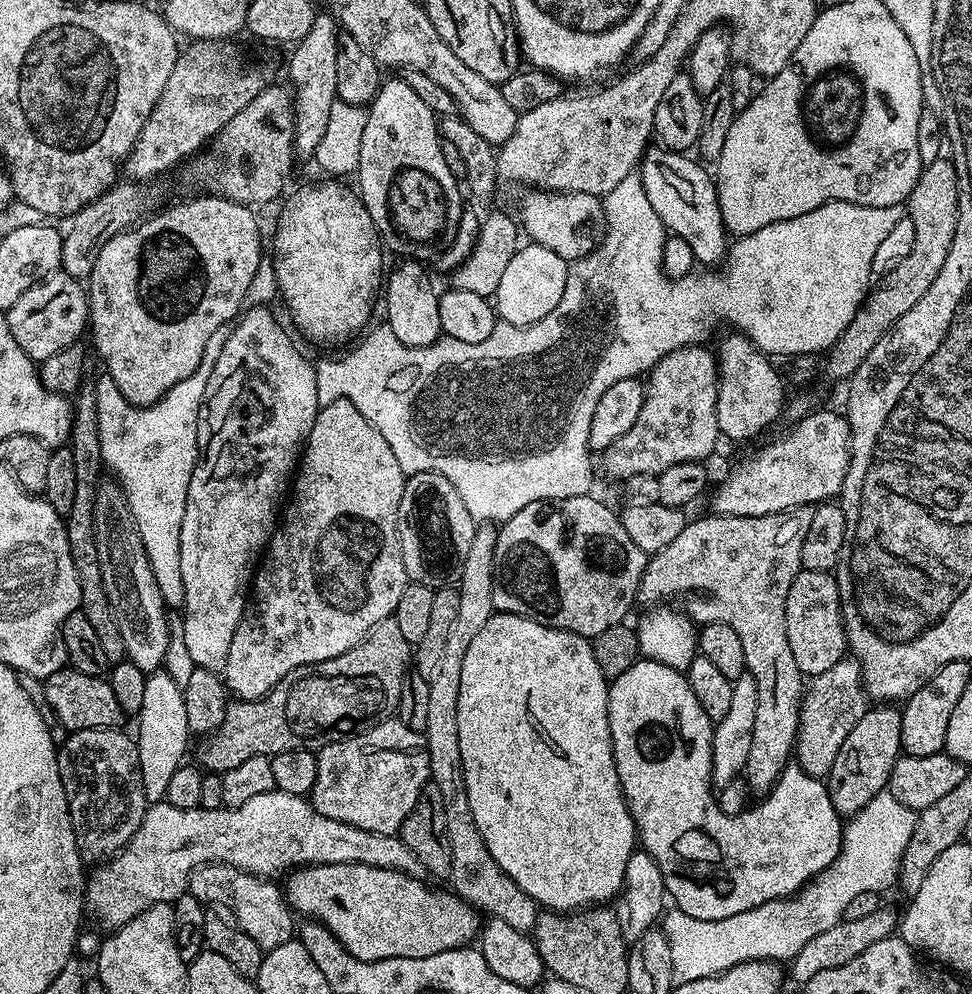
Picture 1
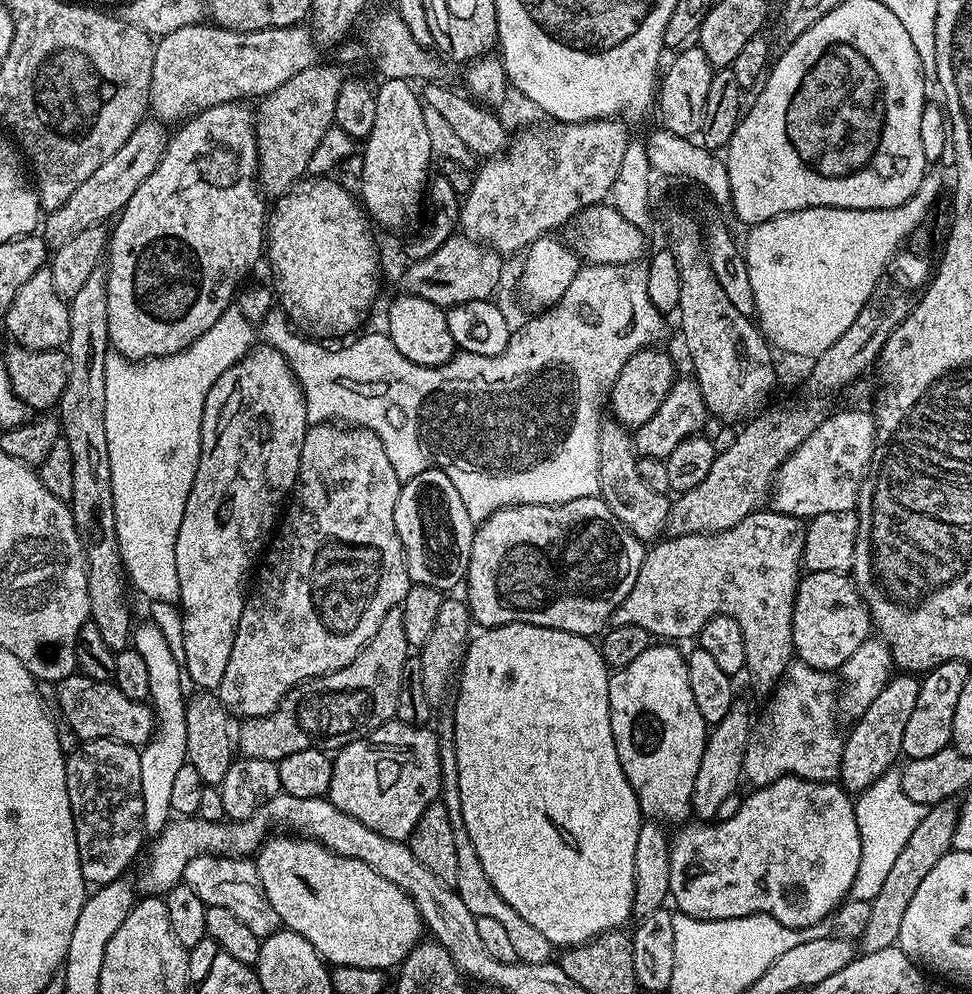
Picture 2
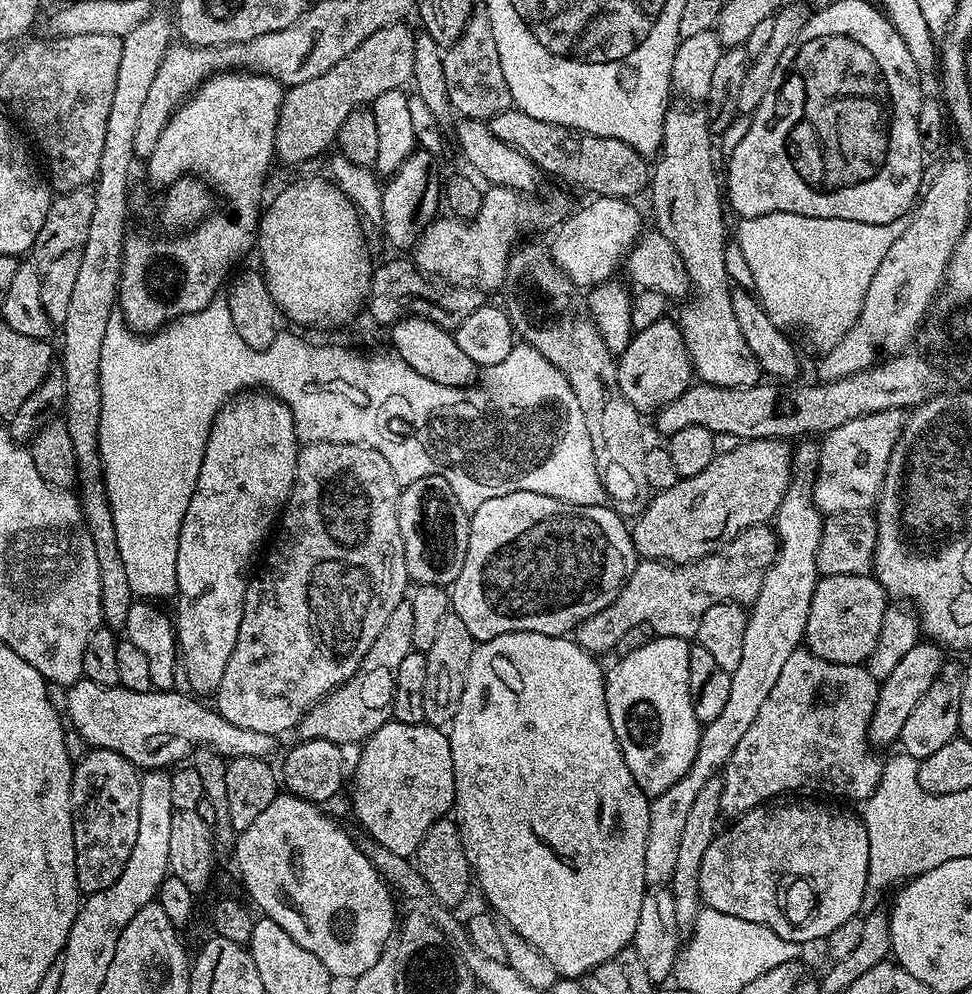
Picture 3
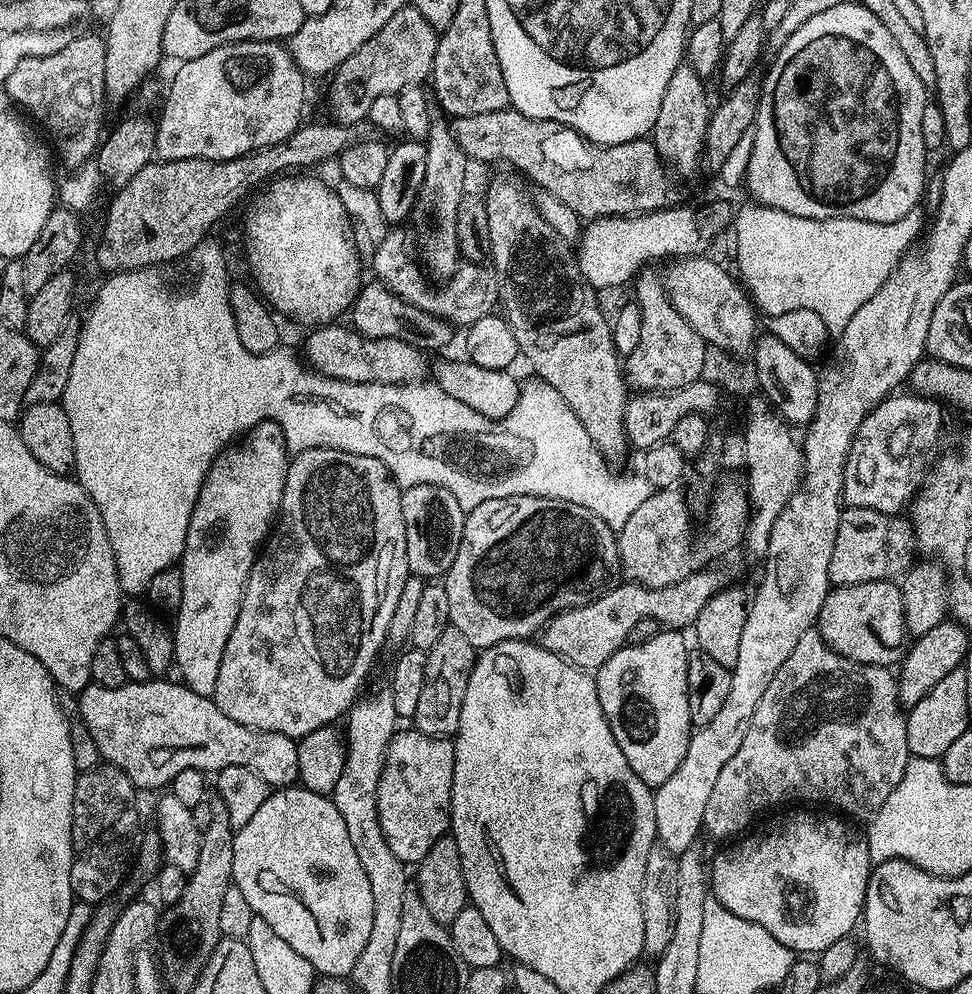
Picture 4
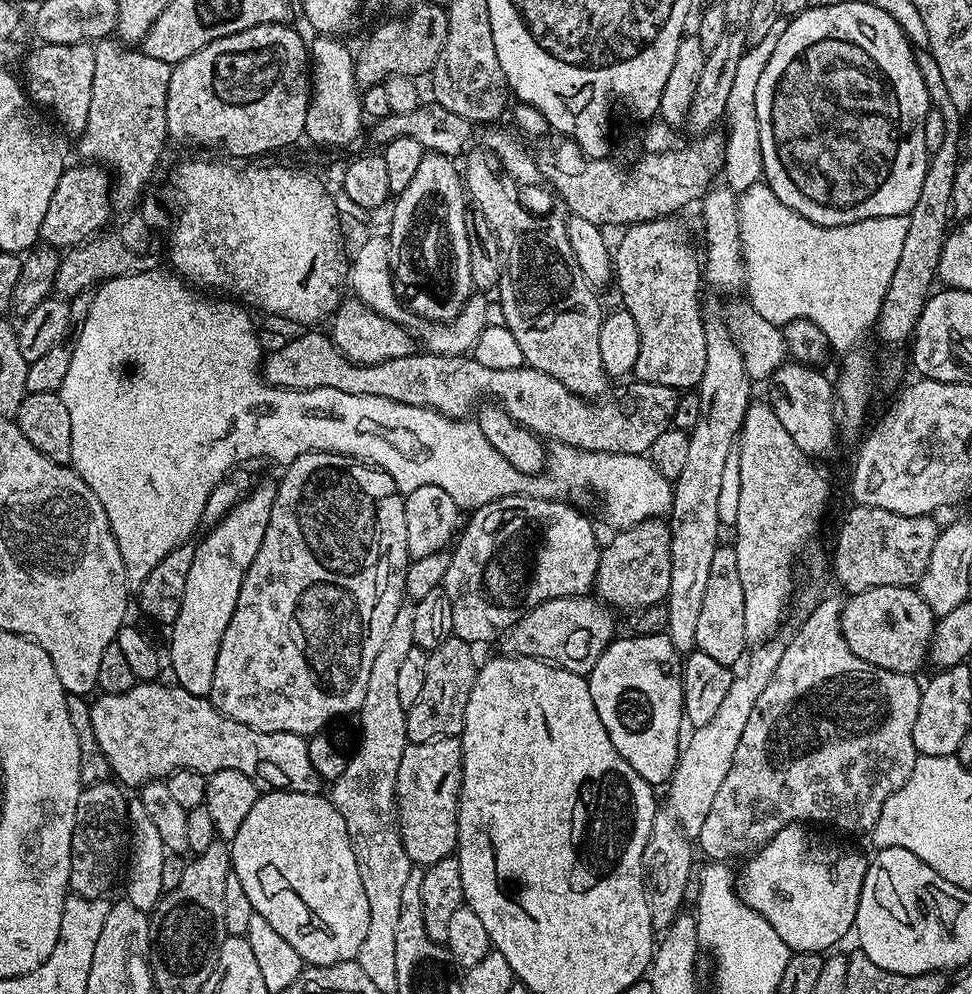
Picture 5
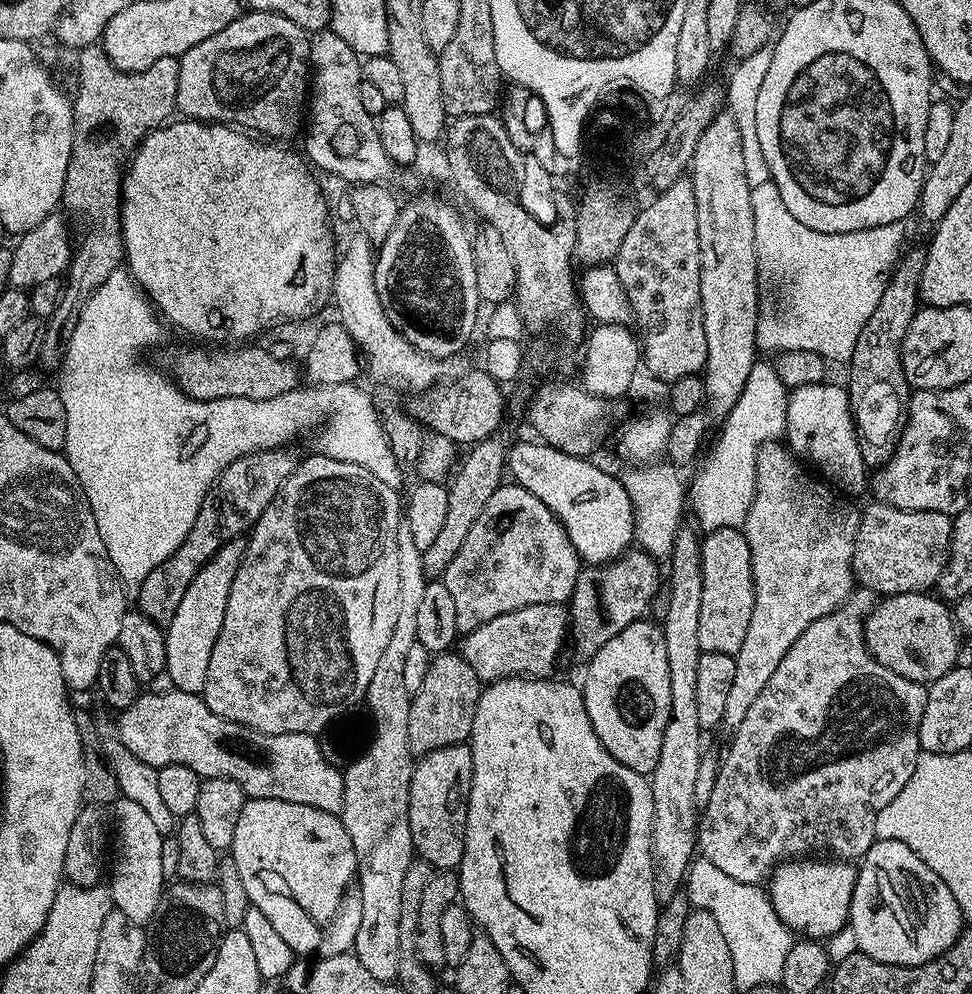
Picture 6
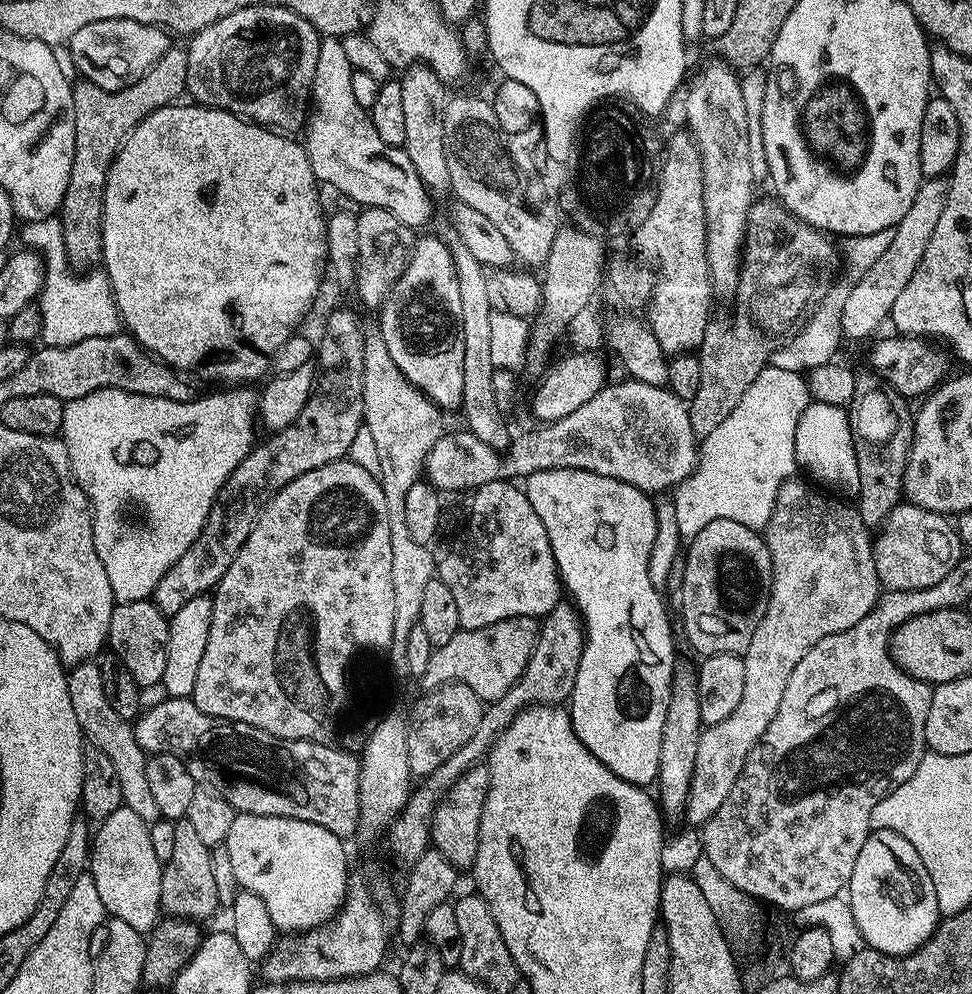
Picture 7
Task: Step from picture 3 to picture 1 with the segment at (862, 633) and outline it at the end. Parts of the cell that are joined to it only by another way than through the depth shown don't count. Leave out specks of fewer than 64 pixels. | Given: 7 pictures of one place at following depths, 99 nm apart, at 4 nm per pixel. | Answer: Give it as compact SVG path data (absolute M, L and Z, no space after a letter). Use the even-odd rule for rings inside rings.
M801 570L794 582L790 582L790 594L786 594L786 642L790 642L798 670L808 678L825 673L845 658L849 651L848 639L842 618L842 602L832 572Z

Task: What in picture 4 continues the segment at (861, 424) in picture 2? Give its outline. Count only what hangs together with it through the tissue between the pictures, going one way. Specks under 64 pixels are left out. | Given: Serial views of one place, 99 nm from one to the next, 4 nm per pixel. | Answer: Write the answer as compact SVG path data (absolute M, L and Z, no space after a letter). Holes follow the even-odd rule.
M907 394L887 396L876 409L858 426L858 434L852 443L852 449L844 471L843 503L849 508L878 510L887 516L903 513L912 503L913 496L920 491L926 473L933 463L932 451L940 440L940 427L944 424L944 412L941 401L931 396Z

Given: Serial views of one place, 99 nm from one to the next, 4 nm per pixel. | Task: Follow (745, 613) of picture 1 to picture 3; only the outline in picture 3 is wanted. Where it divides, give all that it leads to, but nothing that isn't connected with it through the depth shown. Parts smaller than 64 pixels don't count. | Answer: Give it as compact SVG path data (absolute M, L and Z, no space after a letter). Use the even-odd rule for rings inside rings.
M759 524L738 534L738 538L734 538L734 542L730 542L725 548L719 548L716 552L711 552L710 555L703 556L701 560L695 560L689 564L671 565L659 560L641 559L637 563L634 574L630 574L626 586L618 594L618 598L610 602L606 610L598 610L598 614L586 618L586 622L578 625L574 630L574 639L576 643L581 644L585 650L593 654L612 652L626 630L630 630L638 623L649 623L656 636L673 636L691 641L698 630L698 622L702 622L702 614L706 614L710 606L719 604L751 606L756 601L764 576L776 557L777 547L775 531L768 524Z

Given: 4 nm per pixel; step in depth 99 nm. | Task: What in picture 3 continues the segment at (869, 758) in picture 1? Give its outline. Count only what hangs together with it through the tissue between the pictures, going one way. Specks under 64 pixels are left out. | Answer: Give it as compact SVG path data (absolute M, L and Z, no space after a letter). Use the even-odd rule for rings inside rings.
M919 642L899 659L898 666L891 671L889 677L879 681L880 694L874 706L874 714L870 718L870 730L868 731L868 739L873 745L895 745L899 741L902 726L906 726L906 718L910 718L914 706L918 706L922 694L930 690L934 678L938 678L938 670L942 670L945 662L946 652L941 645L935 642Z

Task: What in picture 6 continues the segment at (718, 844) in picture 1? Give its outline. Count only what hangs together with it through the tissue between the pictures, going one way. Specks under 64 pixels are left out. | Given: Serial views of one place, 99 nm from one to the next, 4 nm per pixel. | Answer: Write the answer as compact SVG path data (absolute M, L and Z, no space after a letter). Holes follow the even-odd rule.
M648 618L635 620L626 630L622 630L606 646L602 646L596 655L591 657L588 673L584 676L582 691L586 714L594 726L594 734L610 750L622 766L641 774L651 774L658 762L662 749L663 731L671 718L670 706L670 666L666 662L666 638L663 627ZM812 858L802 863L788 862L783 865L784 870L773 871L770 877L770 895L778 918L801 937L832 936L843 924L845 927L849 923L848 911L852 905L857 869L848 862L828 863L832 864L814 862Z

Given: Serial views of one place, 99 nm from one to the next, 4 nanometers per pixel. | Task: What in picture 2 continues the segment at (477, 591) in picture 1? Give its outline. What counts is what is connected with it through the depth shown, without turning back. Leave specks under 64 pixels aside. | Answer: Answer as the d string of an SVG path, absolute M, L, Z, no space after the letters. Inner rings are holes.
M451 715L444 716L440 720L440 725L435 725L434 731L440 741L440 791L442 793L442 803L446 806L450 826L454 830L454 850L458 854L458 878L454 885L456 893L462 898L466 910L470 914L481 916L482 918L495 918L497 922L506 930L506 935L510 937L510 942L514 945L514 954L521 964L546 964L553 959L554 945L545 938L494 886L490 886L490 878L486 878L486 870L482 870L482 862L478 862L478 854L474 854L474 842L464 829L462 814L460 813L460 795L458 794L458 766L456 765L456 726Z

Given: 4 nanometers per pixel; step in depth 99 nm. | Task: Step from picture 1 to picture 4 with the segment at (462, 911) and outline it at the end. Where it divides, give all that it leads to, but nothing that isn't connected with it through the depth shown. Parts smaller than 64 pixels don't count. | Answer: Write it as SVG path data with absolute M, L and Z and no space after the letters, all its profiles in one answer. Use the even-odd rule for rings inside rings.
M303 786L269 791L254 818L246 826L235 829L235 834L232 882L242 890L253 913L263 918L278 938L298 950L321 977L351 977L354 962L358 962L358 954L365 949L374 927L374 893L350 842L346 822L342 822L342 814L338 814L338 806L334 806L331 796L311 792Z

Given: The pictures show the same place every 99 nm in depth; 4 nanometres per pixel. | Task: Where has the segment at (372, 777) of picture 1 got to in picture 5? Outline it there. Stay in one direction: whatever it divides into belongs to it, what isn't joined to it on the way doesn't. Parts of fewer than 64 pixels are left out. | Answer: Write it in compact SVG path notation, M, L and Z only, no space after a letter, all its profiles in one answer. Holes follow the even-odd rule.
M454 736L430 742L409 743L408 749L402 754L396 783L396 819L400 822L402 846L406 846L406 854L413 865L427 866L434 862L442 862L442 858L455 853L458 842L458 806L463 773L462 746L459 739Z

